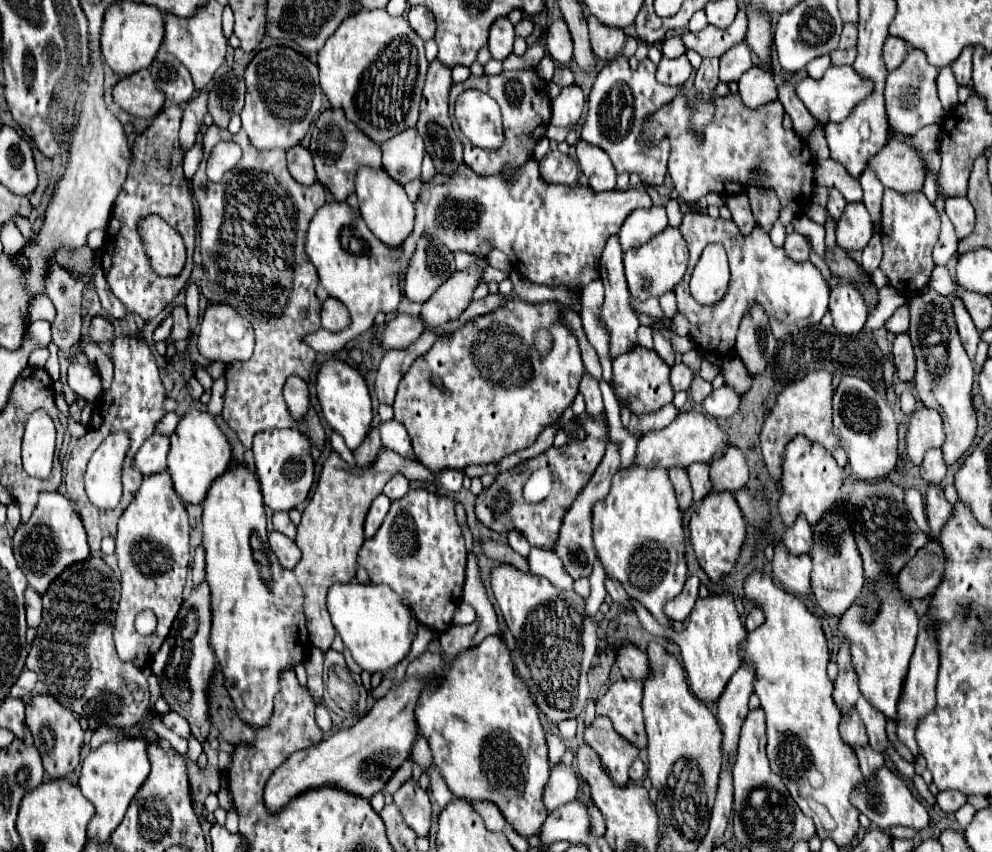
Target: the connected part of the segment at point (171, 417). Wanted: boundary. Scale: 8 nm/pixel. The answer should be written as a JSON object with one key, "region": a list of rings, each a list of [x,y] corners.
{"region":[[[168,412],[156,425],[155,432],[170,436],[176,429],[180,417],[175,412]]]}

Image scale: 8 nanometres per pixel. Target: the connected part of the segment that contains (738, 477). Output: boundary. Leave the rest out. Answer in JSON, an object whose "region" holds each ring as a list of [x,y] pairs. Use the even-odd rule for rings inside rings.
{"region":[[[729,445],[725,447],[721,457],[711,459],[709,463],[709,475],[711,475],[711,483],[715,491],[737,491],[739,487],[743,487],[747,483],[747,463],[745,457],[741,453],[741,449]]]}

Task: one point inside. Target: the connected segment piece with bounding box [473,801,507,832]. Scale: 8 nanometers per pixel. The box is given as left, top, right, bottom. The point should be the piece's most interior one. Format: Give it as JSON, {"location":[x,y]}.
{"location":[494,820]}

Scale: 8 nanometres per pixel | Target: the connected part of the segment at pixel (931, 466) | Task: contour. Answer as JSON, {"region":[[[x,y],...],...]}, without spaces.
{"region":[[[933,449],[925,453],[925,459],[921,463],[921,477],[927,483],[939,483],[947,473],[947,465],[943,461],[943,451],[941,449]]]}

